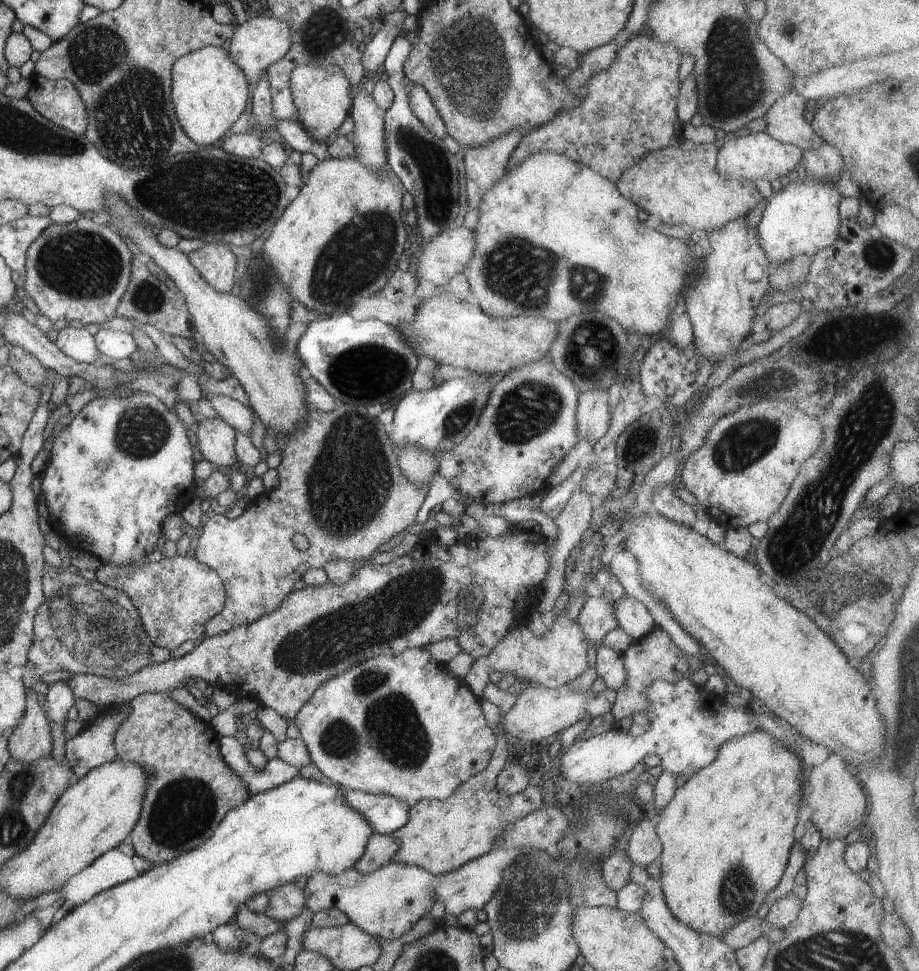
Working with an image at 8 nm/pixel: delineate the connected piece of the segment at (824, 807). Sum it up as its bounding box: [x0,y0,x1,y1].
[805,752,865,839]

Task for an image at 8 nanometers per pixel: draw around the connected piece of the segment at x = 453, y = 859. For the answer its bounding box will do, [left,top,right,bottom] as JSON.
[389,712,541,875]

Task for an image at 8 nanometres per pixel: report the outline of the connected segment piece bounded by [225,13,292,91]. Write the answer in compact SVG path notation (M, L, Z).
M268 13L259 16L251 15L243 24L235 25L234 33L227 41L225 50L235 66L244 74L248 87L252 91L266 72L266 68L287 52L291 41L292 29L285 21L274 19Z

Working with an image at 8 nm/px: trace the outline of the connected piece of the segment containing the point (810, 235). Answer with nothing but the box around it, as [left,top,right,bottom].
[755,177,841,266]

